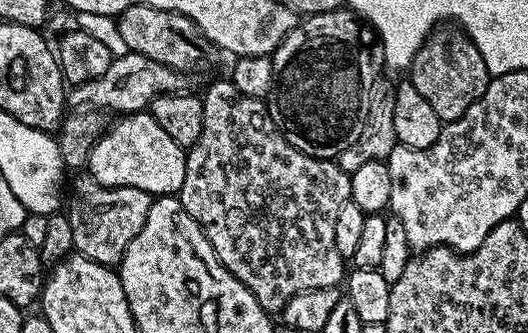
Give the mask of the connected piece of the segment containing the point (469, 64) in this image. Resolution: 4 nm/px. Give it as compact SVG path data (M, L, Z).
M460 28L434 29L413 57L411 67L411 80L415 88L419 88L419 96L435 108L435 116L439 116L442 123L459 120L459 116L483 96L490 77L479 48Z

